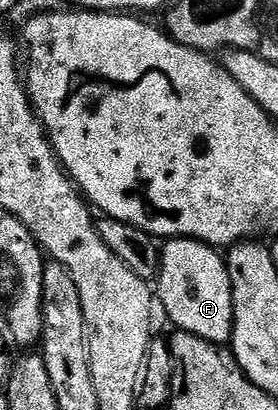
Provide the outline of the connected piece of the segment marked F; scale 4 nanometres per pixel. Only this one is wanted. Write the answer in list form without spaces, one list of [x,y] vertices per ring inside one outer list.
[[[187,237],[170,238],[162,246],[159,254],[159,276],[157,278],[157,301],[163,304],[169,320],[175,324],[176,330],[192,333],[201,339],[211,341],[223,347],[230,342],[233,331],[233,287],[229,283],[229,271],[224,254],[214,245]]]

